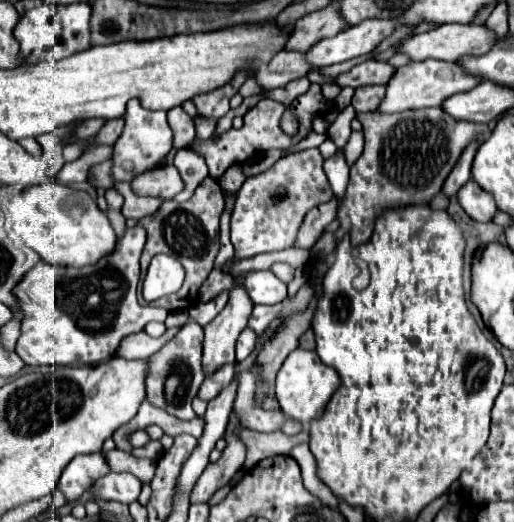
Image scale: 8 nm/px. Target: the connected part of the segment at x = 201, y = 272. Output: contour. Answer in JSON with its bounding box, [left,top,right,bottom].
[137,176,225,312]

